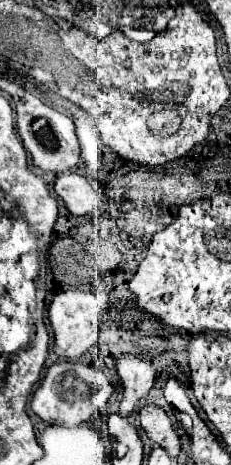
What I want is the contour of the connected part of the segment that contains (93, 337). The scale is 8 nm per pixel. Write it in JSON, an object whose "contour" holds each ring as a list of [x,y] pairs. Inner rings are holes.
{"contour":[[[62,290],[54,296],[50,308],[48,308],[48,318],[54,328],[54,348],[58,356],[66,358],[80,358],[84,352],[88,352],[94,344],[98,344],[100,336],[100,318],[102,310],[96,302],[96,296],[90,290]]]}

